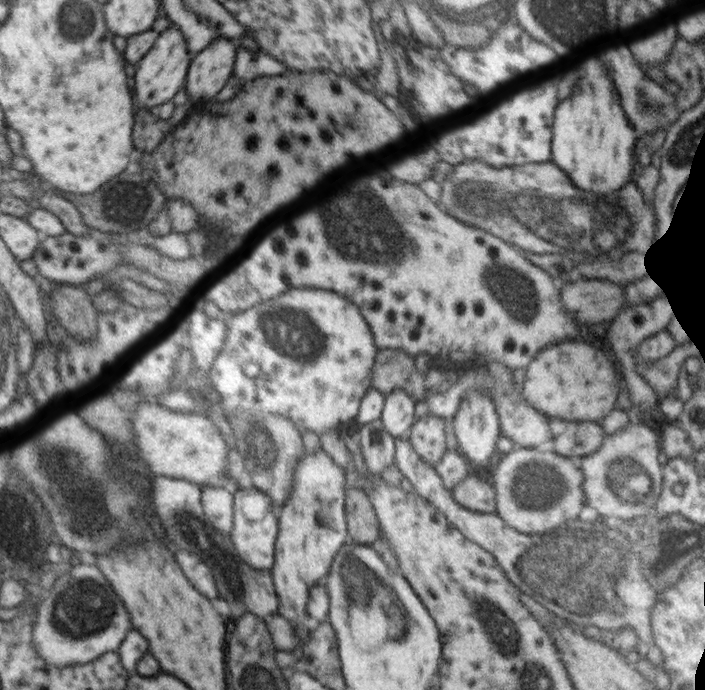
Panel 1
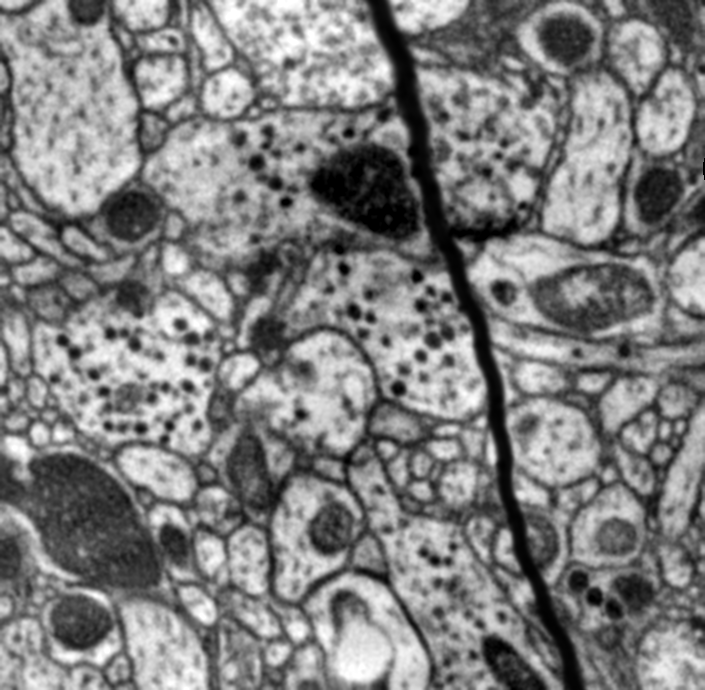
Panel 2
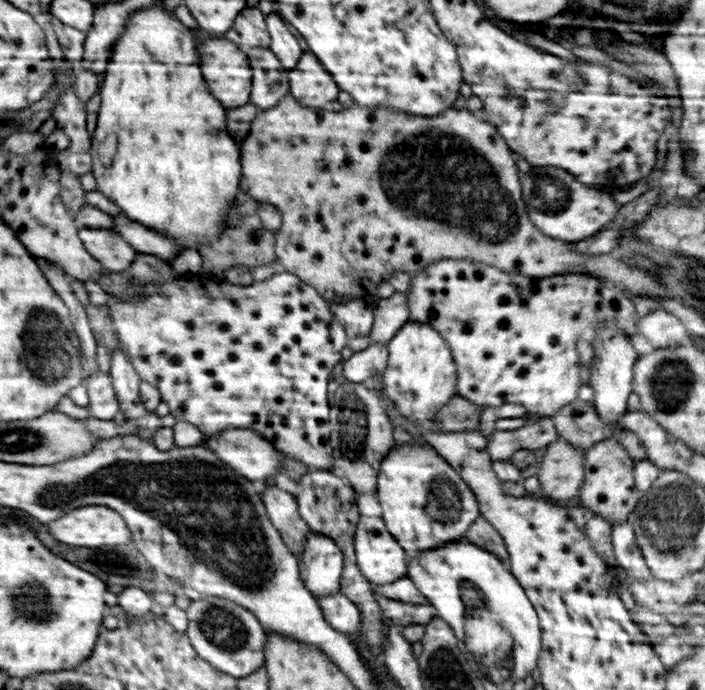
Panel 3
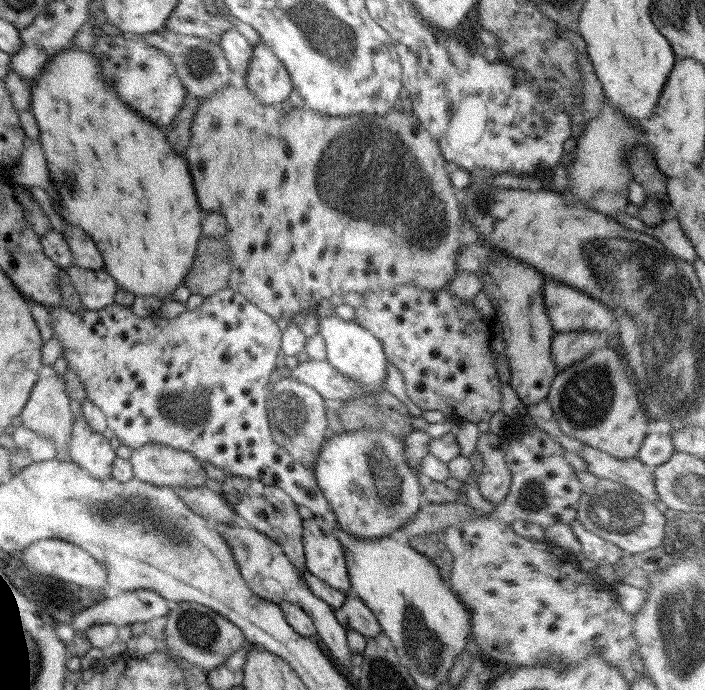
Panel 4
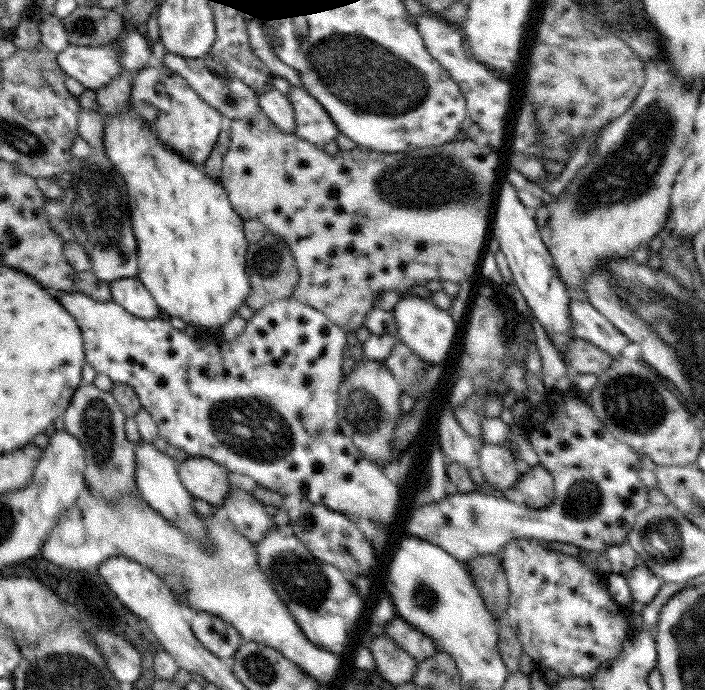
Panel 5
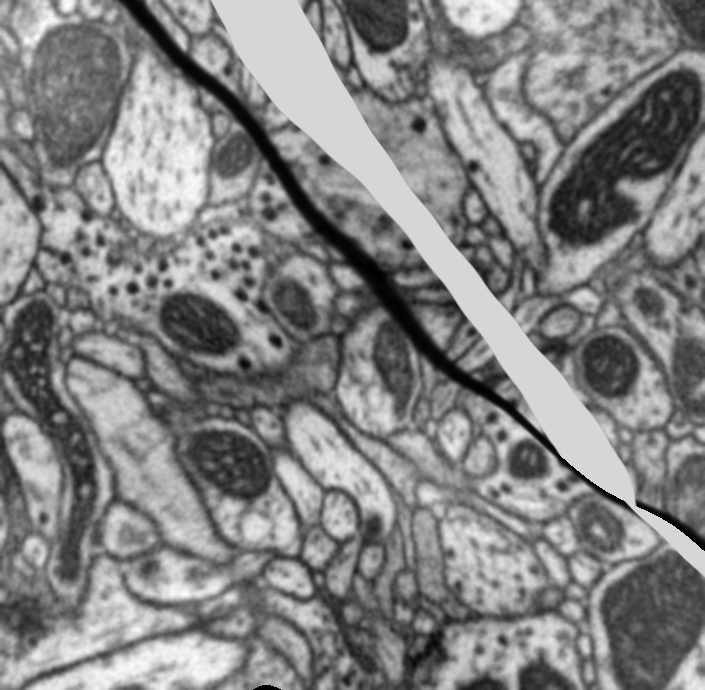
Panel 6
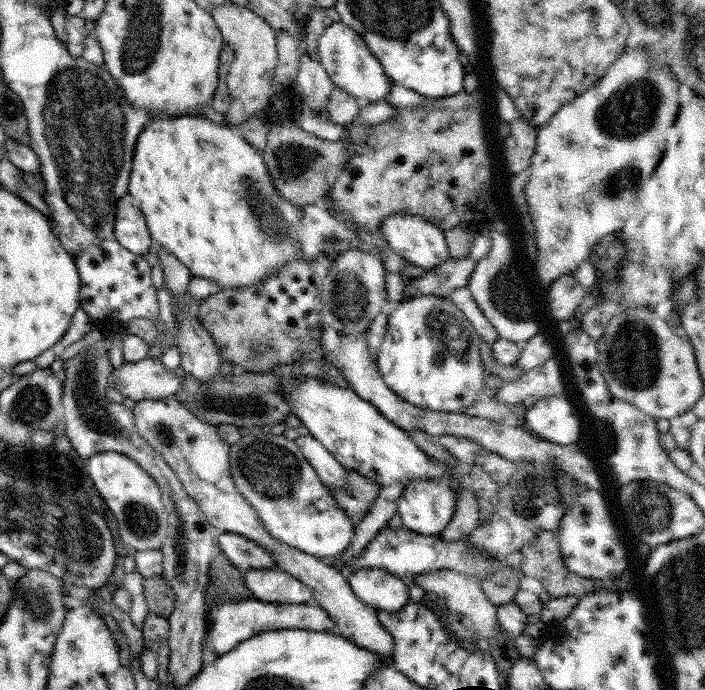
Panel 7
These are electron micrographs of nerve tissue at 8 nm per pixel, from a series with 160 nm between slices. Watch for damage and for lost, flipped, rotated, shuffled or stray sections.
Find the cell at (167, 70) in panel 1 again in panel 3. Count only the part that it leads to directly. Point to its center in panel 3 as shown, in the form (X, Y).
(224, 66)

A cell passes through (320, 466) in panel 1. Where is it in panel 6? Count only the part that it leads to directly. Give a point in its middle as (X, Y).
(378, 385)

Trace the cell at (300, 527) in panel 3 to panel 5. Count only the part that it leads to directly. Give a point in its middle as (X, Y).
(247, 514)

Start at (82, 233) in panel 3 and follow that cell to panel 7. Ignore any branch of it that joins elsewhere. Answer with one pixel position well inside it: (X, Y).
(132, 231)

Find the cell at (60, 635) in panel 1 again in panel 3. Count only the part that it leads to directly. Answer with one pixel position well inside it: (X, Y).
(227, 636)

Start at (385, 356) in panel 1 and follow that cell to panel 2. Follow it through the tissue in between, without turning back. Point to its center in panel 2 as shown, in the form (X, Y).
(389, 421)

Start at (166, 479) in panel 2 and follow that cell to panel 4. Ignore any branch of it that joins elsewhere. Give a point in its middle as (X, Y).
(156, 464)

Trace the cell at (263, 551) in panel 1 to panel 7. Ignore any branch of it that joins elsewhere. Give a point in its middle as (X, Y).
(426, 506)

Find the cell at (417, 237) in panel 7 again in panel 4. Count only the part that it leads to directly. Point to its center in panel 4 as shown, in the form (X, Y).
(354, 352)

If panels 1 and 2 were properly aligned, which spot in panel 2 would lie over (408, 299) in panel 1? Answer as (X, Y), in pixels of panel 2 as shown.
(429, 357)

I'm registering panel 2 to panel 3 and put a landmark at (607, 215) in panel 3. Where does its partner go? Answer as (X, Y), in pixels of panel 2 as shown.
(473, 259)

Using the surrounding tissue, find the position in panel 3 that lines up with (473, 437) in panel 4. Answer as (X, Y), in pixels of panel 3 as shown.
(543, 427)

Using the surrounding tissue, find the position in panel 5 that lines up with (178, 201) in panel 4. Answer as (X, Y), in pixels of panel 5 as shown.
(218, 218)

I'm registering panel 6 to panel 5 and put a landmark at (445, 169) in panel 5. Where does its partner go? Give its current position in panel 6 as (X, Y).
(409, 116)

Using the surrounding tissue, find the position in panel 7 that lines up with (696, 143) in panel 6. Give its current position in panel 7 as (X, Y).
(675, 115)

